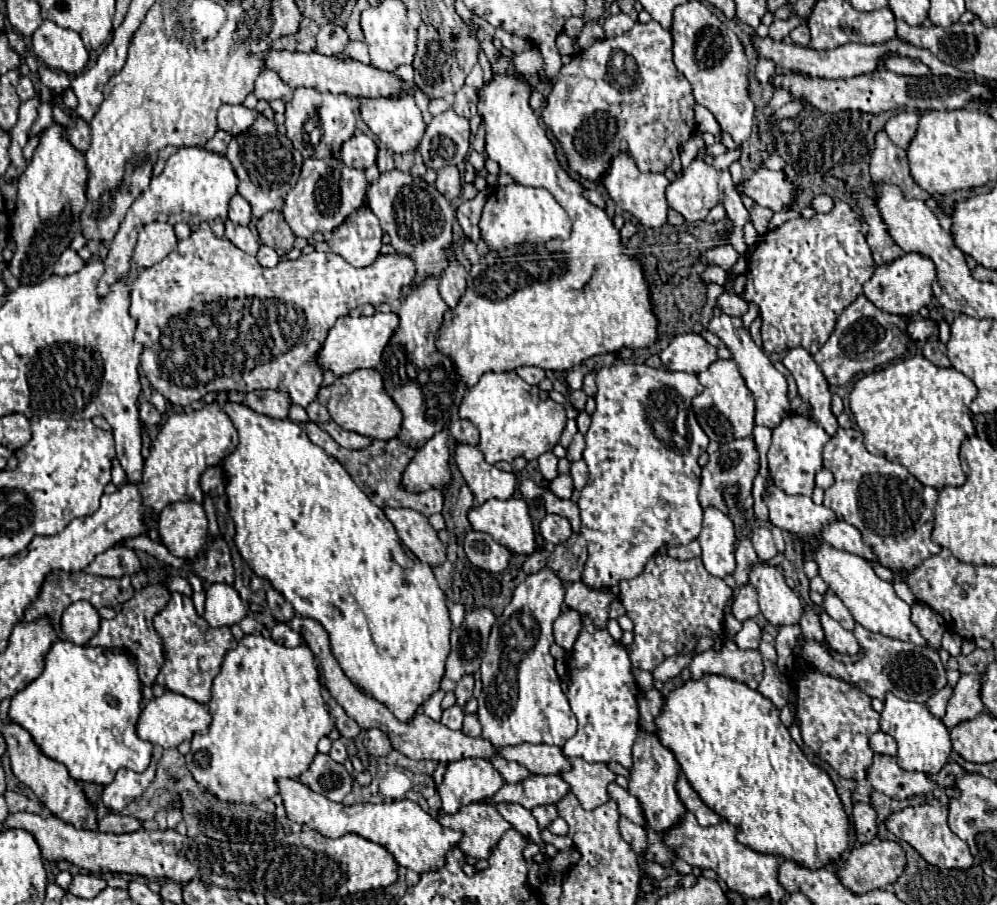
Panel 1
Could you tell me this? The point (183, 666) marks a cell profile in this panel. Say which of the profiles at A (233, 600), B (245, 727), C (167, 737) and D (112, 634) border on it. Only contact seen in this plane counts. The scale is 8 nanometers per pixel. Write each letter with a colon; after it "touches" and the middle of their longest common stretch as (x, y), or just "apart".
A: touches (213, 626)
B: touches (219, 671)
C: touches (186, 696)
D: touches (160, 636)

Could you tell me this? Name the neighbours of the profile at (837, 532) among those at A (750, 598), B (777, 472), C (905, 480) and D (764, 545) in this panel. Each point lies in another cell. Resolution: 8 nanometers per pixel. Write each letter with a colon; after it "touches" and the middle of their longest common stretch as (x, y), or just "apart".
A: apart
B: apart
C: touches (862, 537)
D: apart

